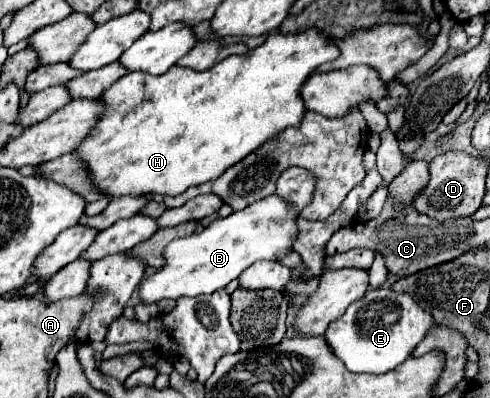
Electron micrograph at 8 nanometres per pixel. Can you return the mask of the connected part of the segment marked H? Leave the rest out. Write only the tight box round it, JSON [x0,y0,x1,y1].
[76,28,338,196]

